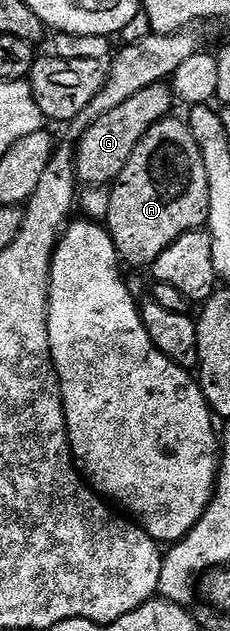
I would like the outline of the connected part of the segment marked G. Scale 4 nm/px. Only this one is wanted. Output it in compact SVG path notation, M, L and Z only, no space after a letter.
M159 82L150 88L142 88L142 92L134 92L126 100L126 104L118 104L118 108L106 112L94 124L90 124L79 135L80 143L75 143L76 177L85 187L107 187L120 177L122 168L134 156L134 148L163 118L173 113L174 95L171 85Z

